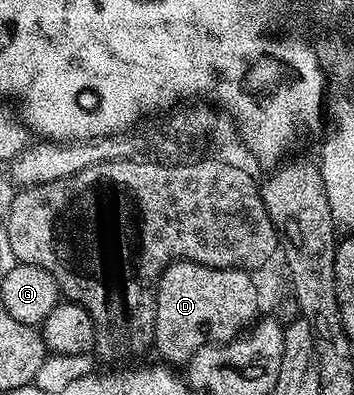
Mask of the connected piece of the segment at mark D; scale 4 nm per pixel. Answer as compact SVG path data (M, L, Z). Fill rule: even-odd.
M185 259L175 261L160 274L153 292L153 307L153 348L171 366L186 365L191 355L207 344L228 344L235 337L244 335L261 316L250 271L214 268Z

